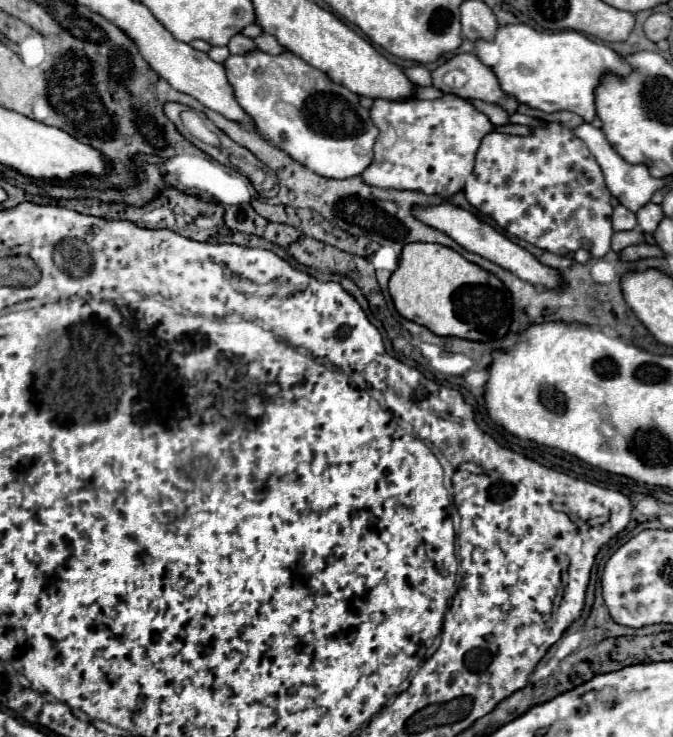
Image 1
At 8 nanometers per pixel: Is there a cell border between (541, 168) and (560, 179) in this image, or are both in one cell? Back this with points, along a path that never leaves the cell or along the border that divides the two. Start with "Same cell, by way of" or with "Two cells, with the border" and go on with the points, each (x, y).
Same cell, by way of (551, 172)

